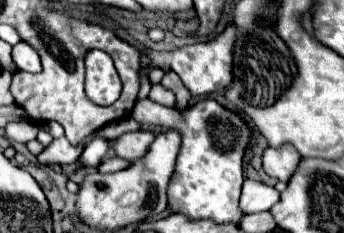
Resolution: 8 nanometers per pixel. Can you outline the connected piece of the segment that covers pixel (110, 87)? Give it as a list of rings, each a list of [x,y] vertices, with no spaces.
[[[91,50],[85,58],[87,78],[85,78],[85,92],[87,96],[99,106],[111,106],[123,90],[121,78],[113,66],[113,60],[107,52]]]

